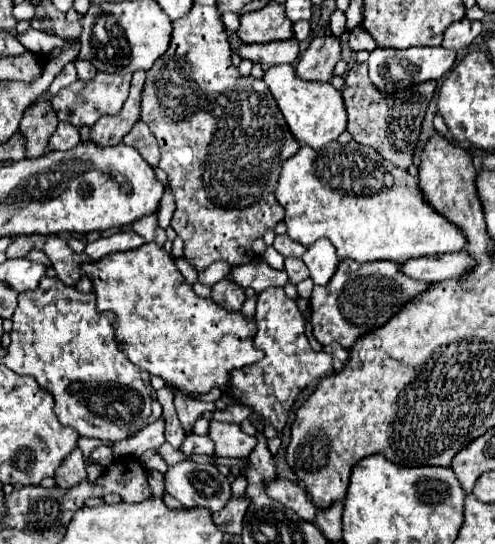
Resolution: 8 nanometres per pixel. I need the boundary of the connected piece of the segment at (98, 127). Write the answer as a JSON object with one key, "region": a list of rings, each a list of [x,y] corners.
{"region":[[[142,70],[134,72],[130,96],[124,102],[122,112],[116,116],[102,116],[90,128],[90,142],[98,146],[116,146],[122,142],[122,138],[132,130],[132,126],[140,118],[140,94],[142,94],[144,80],[146,80],[146,74]]]}

